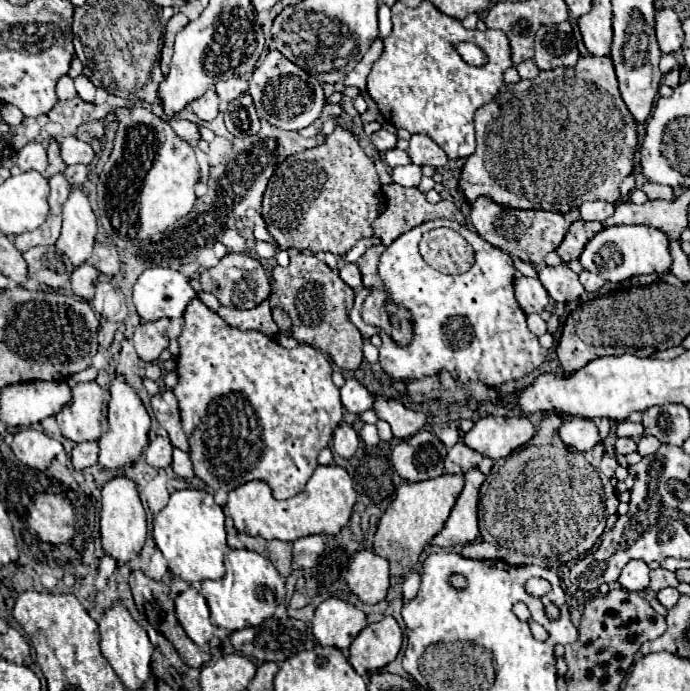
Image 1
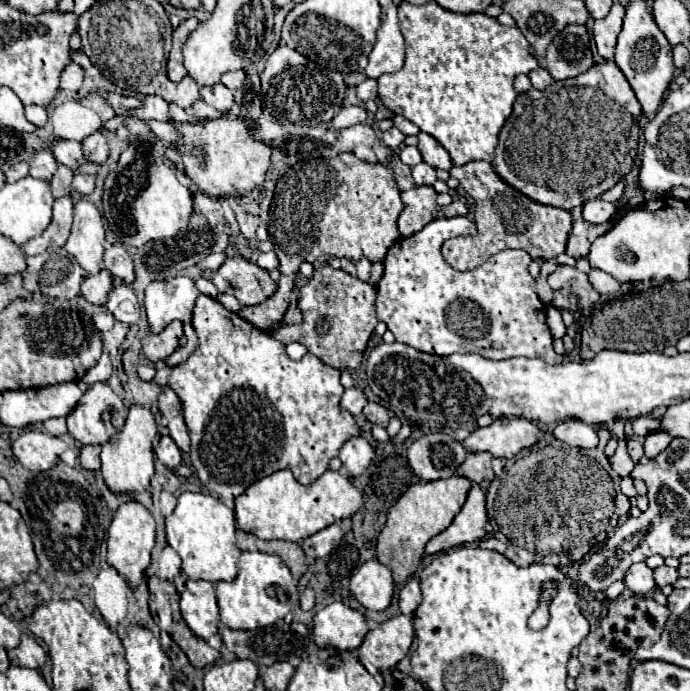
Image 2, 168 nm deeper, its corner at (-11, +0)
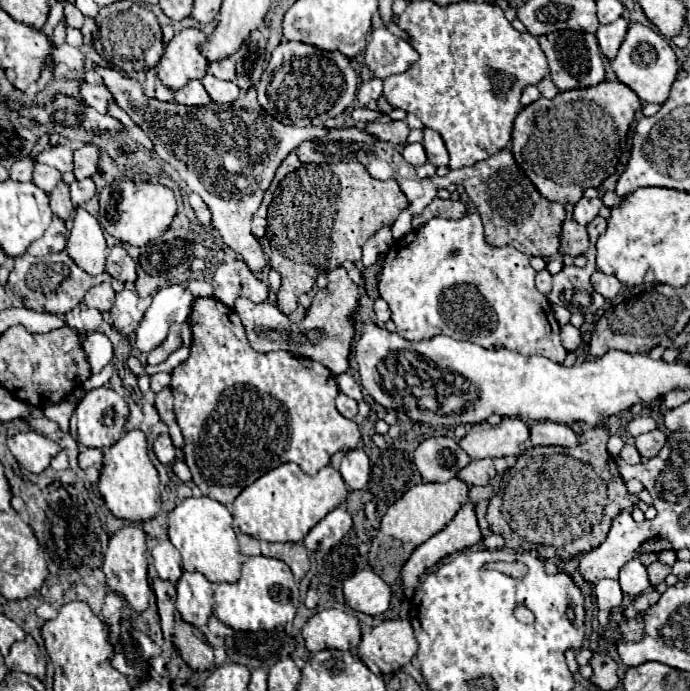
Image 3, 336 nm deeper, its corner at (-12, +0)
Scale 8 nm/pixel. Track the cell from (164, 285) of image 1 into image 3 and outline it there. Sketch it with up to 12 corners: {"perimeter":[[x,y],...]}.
{"perimeter":[[184,286],[160,288],[140,326],[136,348],[158,348],[172,322],[186,322],[194,296]]}

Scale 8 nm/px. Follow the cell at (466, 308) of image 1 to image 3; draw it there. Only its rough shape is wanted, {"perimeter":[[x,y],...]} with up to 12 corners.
{"perimeter":[[480,214],[396,240],[378,290],[406,340],[562,364],[526,254]]}

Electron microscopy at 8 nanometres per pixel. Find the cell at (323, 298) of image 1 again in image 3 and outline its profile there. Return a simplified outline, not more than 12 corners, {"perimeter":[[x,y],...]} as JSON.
{"perimeter":[[328,274],[298,326],[238,298],[256,352],[296,348],[338,376],[348,370],[358,286]]}

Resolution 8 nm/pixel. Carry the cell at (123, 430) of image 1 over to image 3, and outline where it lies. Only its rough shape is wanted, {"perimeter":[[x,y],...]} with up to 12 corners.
{"perimeter":[[146,436],[104,452],[98,490],[126,522],[160,512],[158,470]]}

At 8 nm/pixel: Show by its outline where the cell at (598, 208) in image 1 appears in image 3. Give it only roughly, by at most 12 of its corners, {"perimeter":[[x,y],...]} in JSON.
{"perimeter":[[580,198],[574,206],[578,224],[592,222],[602,208],[600,198]]}

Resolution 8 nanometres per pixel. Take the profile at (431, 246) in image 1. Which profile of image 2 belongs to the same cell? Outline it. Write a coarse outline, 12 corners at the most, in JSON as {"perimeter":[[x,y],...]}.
{"perimeter":[[489,162],[453,166],[479,204],[477,236],[443,242],[443,260],[473,270],[505,248],[533,260],[565,252],[567,210],[503,184]]}

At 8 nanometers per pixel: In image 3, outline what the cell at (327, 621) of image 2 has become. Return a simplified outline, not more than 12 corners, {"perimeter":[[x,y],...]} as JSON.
{"perimeter":[[322,610],[304,624],[312,654],[354,650],[360,624],[342,610]]}

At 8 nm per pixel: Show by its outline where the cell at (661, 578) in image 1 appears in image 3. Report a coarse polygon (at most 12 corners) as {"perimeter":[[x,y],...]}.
{"perimeter":[[660,562],[648,566],[650,584],[664,582],[670,572],[670,566]]}

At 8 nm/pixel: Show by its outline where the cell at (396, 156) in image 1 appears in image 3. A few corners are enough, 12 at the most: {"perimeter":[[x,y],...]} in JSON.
{"perimeter":[[406,144],[402,156],[412,166],[426,162],[422,144]]}

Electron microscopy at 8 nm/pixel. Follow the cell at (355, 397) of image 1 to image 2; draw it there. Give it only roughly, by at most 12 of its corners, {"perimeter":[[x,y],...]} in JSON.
{"perimeter":[[359,388],[345,390],[341,406],[361,414],[367,398]]}

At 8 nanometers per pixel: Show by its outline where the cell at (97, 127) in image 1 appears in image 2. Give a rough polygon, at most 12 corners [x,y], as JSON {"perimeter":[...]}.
{"perimeter":[[103,132],[83,140],[89,162],[103,164],[109,156],[109,144]]}

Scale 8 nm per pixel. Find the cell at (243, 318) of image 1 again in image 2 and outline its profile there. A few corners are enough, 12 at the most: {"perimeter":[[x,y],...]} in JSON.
{"perimeter":[[353,152],[297,162],[269,234],[277,292],[237,314],[281,328],[301,262],[383,260],[393,174]]}

